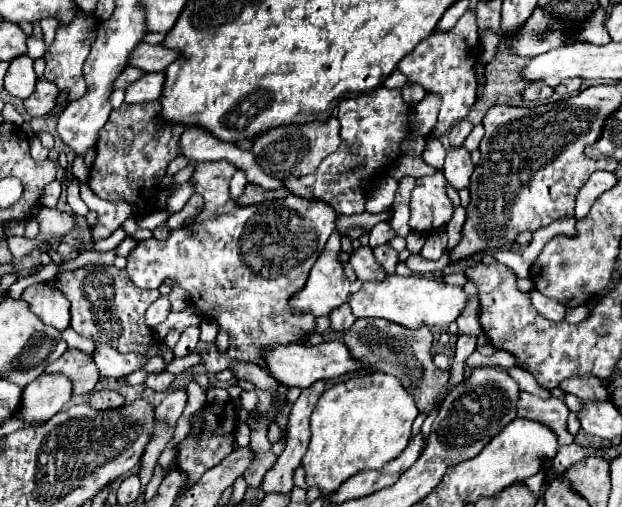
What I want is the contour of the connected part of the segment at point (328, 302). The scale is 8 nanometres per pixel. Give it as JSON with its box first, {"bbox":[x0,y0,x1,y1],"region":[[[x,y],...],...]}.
{"bbox":[290,232,350,318],"region":[[[334,232],[334,234],[330,236],[326,248],[322,250],[320,258],[318,258],[316,264],[312,266],[304,288],[302,288],[300,292],[294,292],[294,294],[292,294],[292,300],[290,300],[292,312],[296,312],[296,314],[300,314],[300,316],[312,314],[314,318],[318,318],[318,316],[328,316],[334,308],[342,306],[342,304],[348,300],[350,282],[348,282],[348,278],[346,278],[344,272],[342,272],[342,266],[340,266],[340,262],[338,262],[338,252],[340,252],[340,234]]]}

